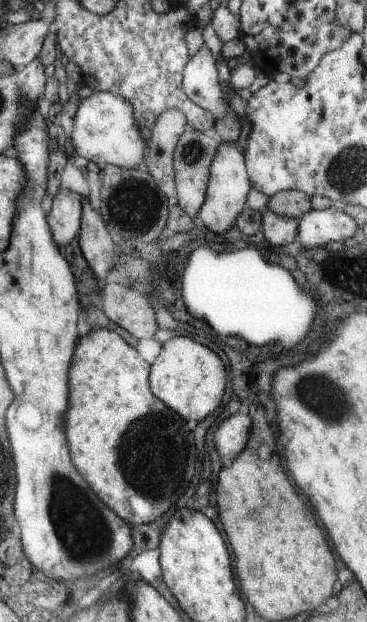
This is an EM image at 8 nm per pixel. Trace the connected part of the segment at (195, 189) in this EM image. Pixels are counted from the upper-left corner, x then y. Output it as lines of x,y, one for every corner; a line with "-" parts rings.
186,130
179,136
173,152
173,171
176,189
177,205
181,211
193,218
202,206
206,197
206,187
209,185
210,165
214,161
215,151
218,150
217,143
213,137
207,137
207,133

